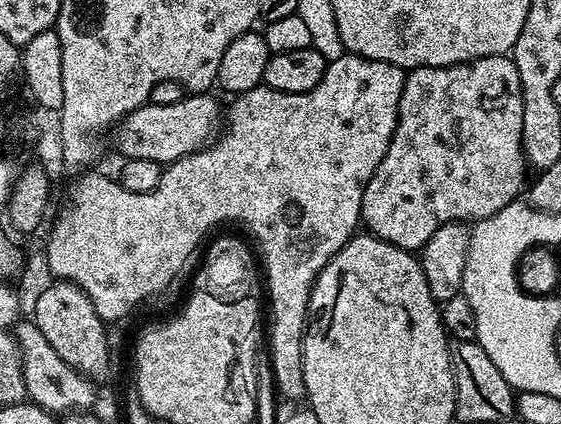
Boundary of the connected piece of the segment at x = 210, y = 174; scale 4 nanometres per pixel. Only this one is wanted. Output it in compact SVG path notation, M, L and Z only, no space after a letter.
M345 53L342 57L331 60L328 68L324 70L322 81L314 89L306 93L286 93L285 91L275 91L272 87L258 86L250 89L246 93L235 96L231 100L232 108L227 108L226 121L228 117L228 132L215 141L209 142L200 150L182 157L178 161L167 164L160 172L158 185L150 193L130 193L115 178L108 175L99 175L99 170L88 169L83 172L80 184L72 191L72 204L61 213L56 219L56 224L52 227L52 233L48 237L48 271L57 280L65 283L73 283L90 297L98 317L105 321L111 319L124 319L143 299L148 299L151 295L156 295L167 283L172 283L176 279L176 274L188 263L188 258L196 251L196 246L204 239L204 234L211 227L216 227L219 223L224 223L227 219L233 219L236 223L245 223L252 230L254 238L260 242L262 257L262 271L266 276L266 295L272 298L272 328L266 331L266 350L271 360L272 382L275 390L280 391L288 399L305 398L304 393L304 328L308 321L308 302L314 281L318 273L346 245L346 241L357 234L361 226L360 210L362 209L362 193L364 186L374 177L374 169L386 157L386 149L392 140L392 134L398 121L398 101L402 97L404 88L405 68L395 67L386 61L374 61L364 59L360 55L349 55Z

